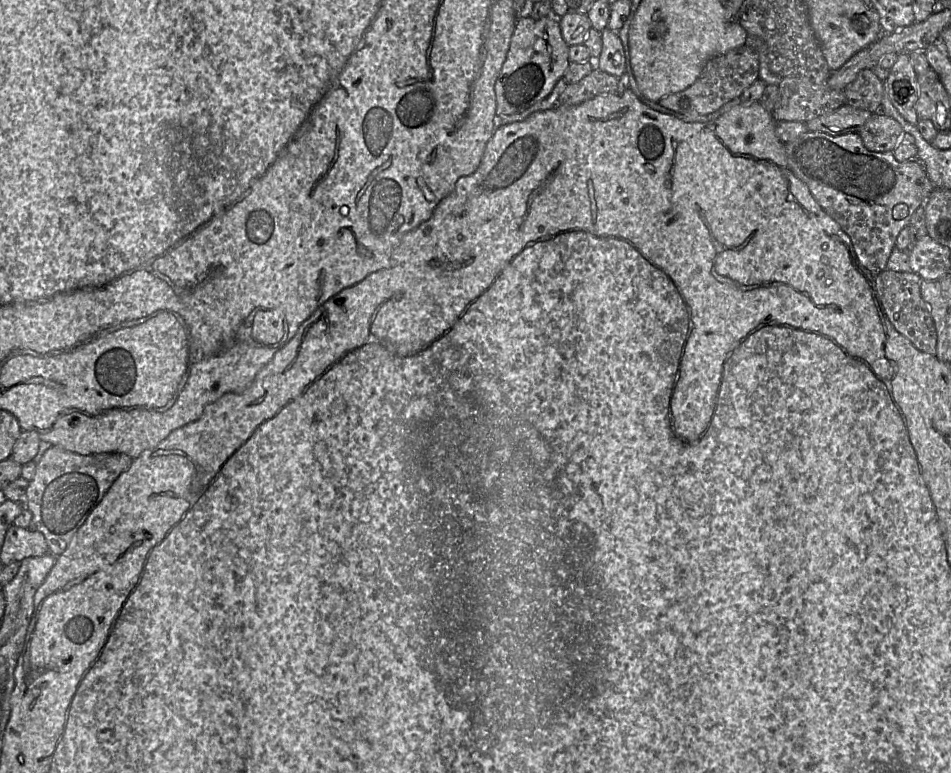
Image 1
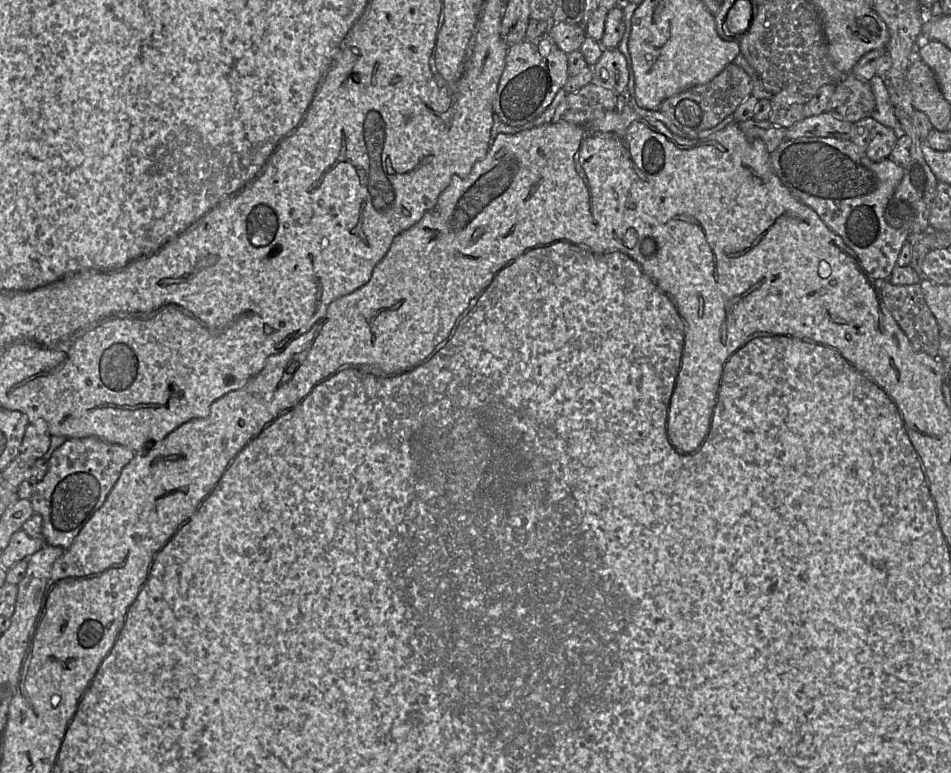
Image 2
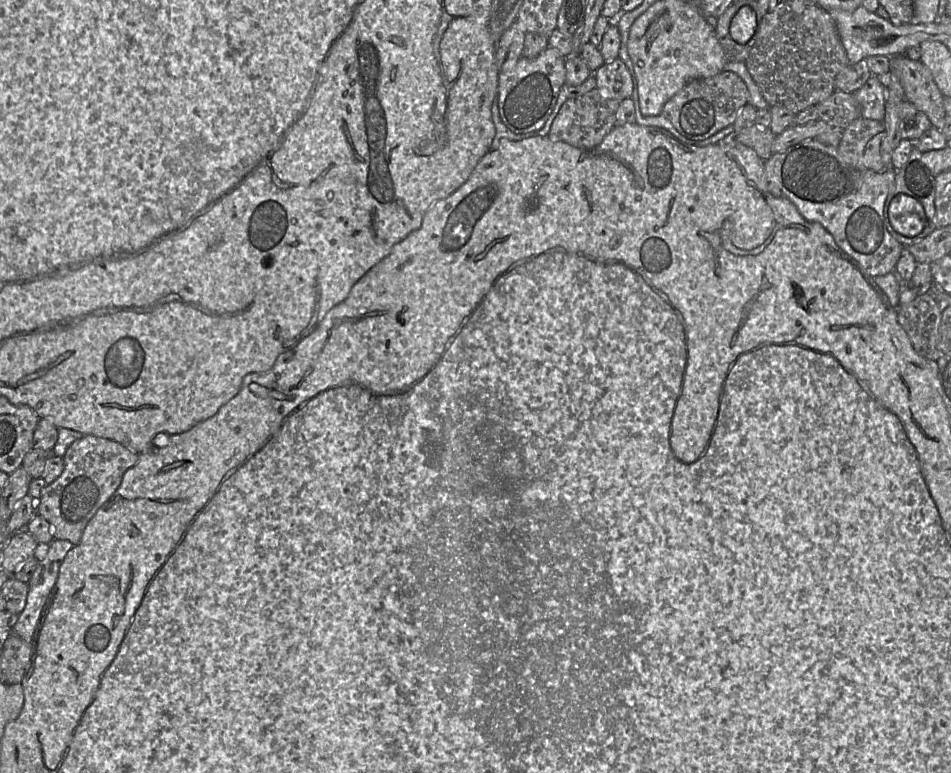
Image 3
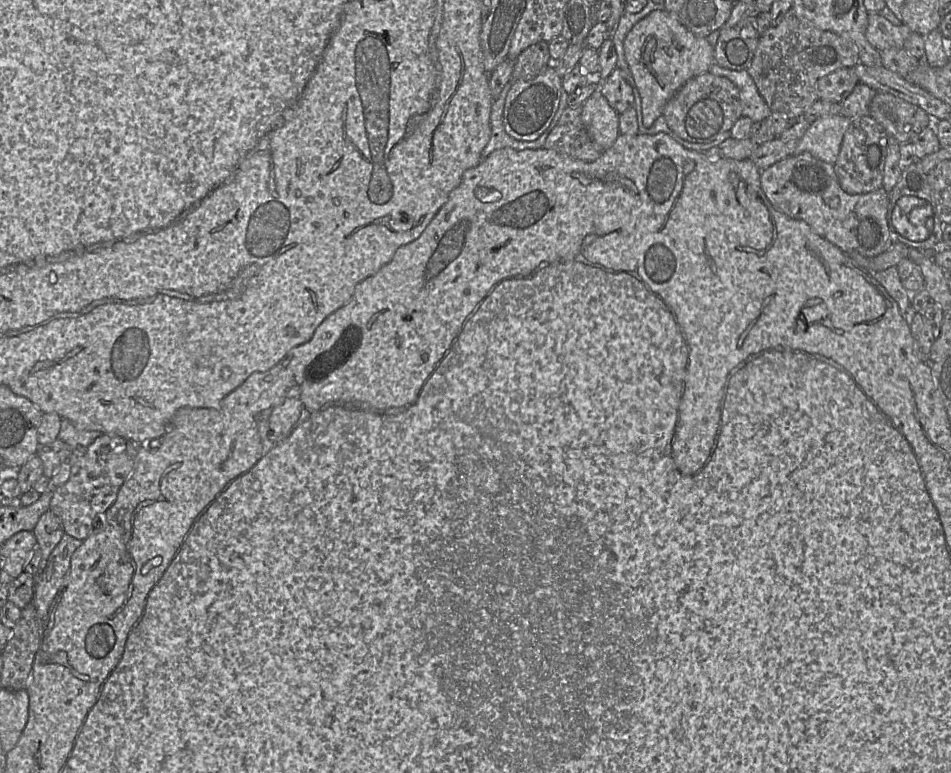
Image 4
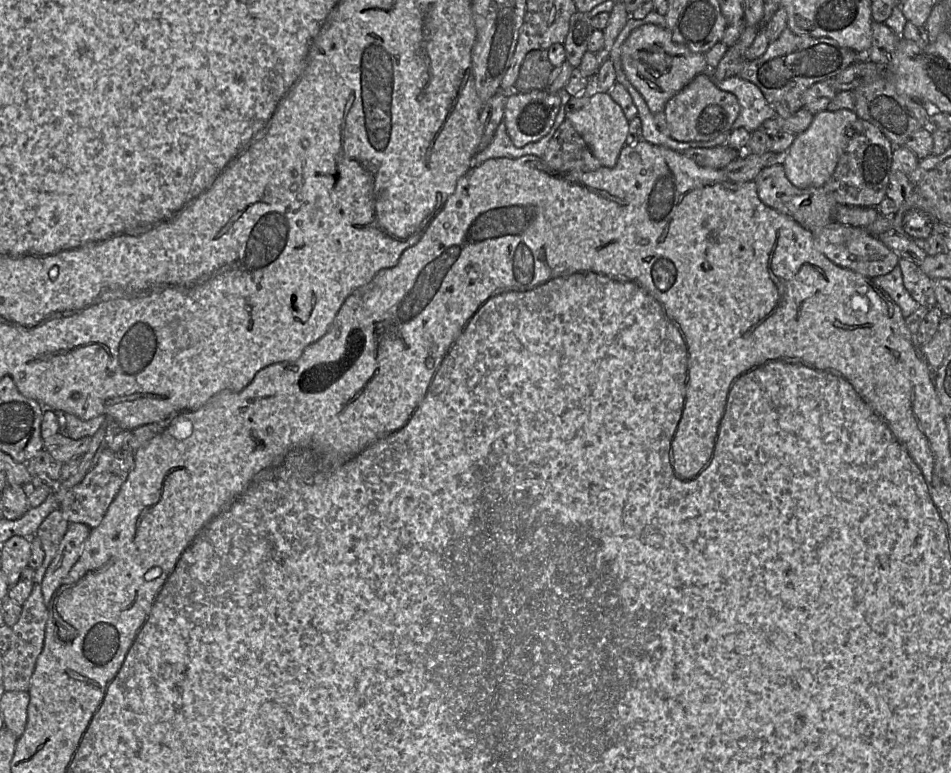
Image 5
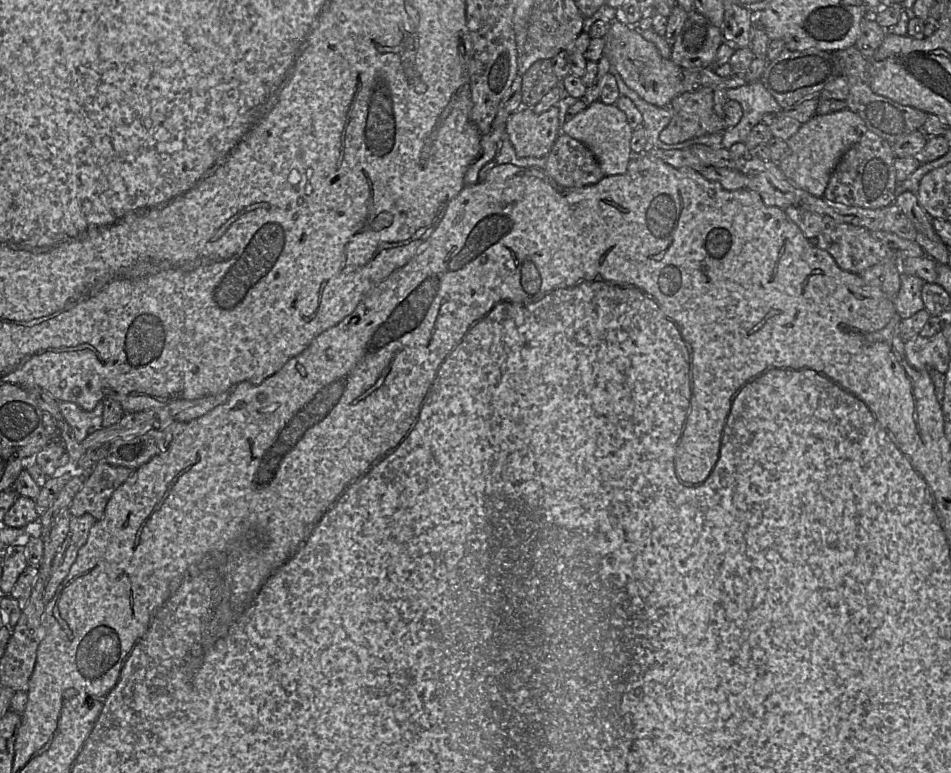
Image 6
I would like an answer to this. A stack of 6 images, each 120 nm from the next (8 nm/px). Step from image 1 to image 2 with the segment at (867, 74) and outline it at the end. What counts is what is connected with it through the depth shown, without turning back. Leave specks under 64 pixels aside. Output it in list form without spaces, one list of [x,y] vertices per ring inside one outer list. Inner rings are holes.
[[[849,72],[836,86],[826,111],[855,123],[870,116],[875,104],[875,96],[869,81],[860,80]]]

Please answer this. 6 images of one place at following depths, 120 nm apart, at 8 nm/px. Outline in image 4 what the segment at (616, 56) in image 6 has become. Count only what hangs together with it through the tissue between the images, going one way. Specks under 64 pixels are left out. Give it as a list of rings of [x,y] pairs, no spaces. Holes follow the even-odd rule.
[[[654,10],[637,22],[624,40],[625,59],[641,97],[642,120],[650,127],[662,115],[666,103],[691,78],[709,71],[714,59],[714,47],[707,38],[698,37],[690,32],[679,20],[679,14],[663,10]]]

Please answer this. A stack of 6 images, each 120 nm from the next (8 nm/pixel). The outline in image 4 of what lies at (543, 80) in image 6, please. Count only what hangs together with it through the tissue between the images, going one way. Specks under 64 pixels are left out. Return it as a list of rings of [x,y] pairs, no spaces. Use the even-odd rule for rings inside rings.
[[[538,42],[527,47],[515,60],[512,80],[531,80],[552,64],[553,60],[549,53],[549,43]]]

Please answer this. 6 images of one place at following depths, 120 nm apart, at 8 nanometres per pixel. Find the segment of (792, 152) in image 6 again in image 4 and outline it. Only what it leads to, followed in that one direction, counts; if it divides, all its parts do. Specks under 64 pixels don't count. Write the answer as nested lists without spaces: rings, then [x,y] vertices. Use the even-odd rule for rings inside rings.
[[[844,115],[823,116],[812,122],[799,140],[794,154],[808,152],[834,165],[851,119]]]

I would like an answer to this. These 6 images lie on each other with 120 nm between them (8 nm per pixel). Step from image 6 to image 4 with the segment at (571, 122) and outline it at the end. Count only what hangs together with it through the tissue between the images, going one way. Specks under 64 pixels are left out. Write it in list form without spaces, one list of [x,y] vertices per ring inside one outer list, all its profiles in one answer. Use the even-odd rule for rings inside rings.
[[[596,90],[582,105],[581,121],[600,151],[610,148],[619,136],[619,114]]]

